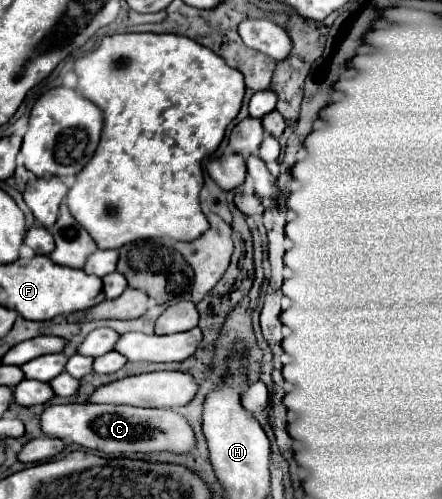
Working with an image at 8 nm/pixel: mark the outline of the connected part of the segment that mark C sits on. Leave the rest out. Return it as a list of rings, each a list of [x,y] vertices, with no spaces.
[[[68,403],[50,405],[40,415],[42,433],[58,437],[66,443],[78,443],[86,449],[108,455],[120,453],[150,453],[150,451],[190,451],[194,447],[194,431],[186,419],[172,409],[142,409],[130,405],[94,405]]]

